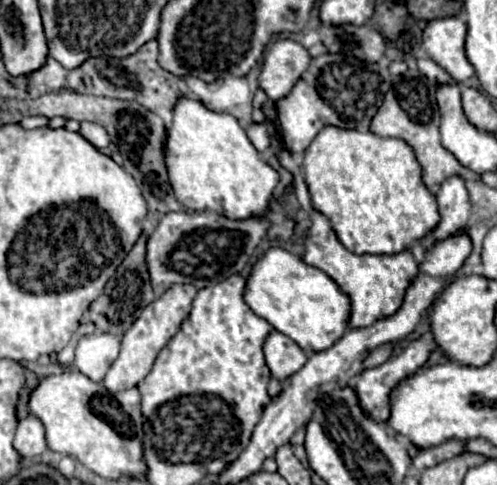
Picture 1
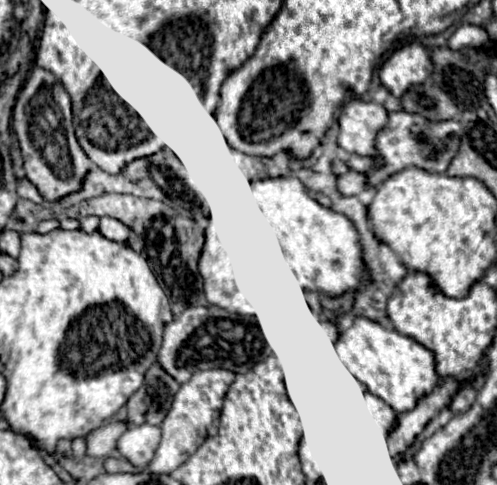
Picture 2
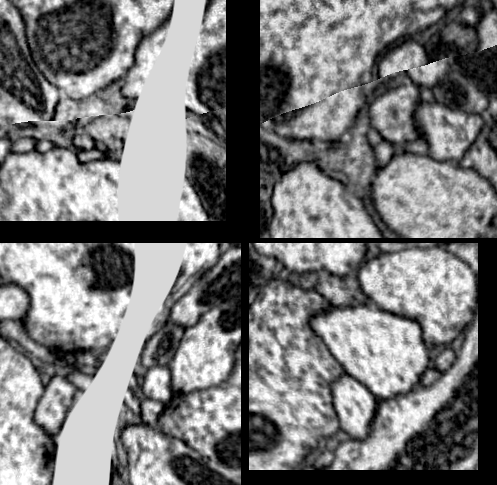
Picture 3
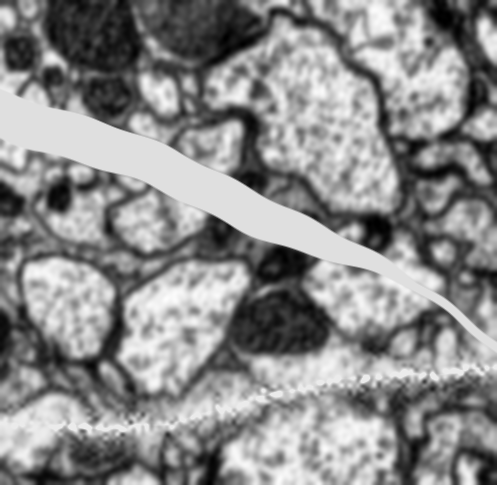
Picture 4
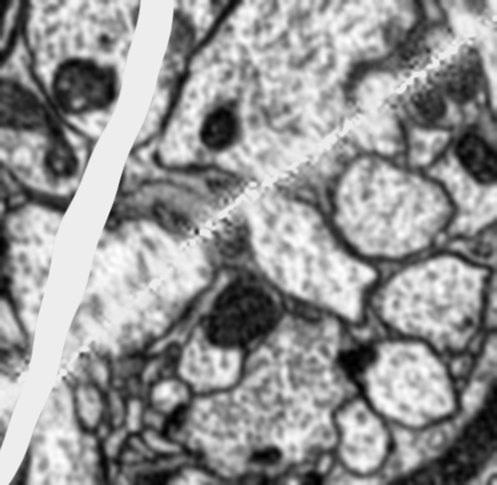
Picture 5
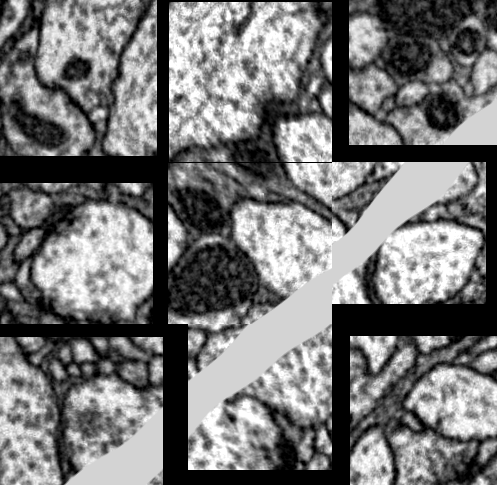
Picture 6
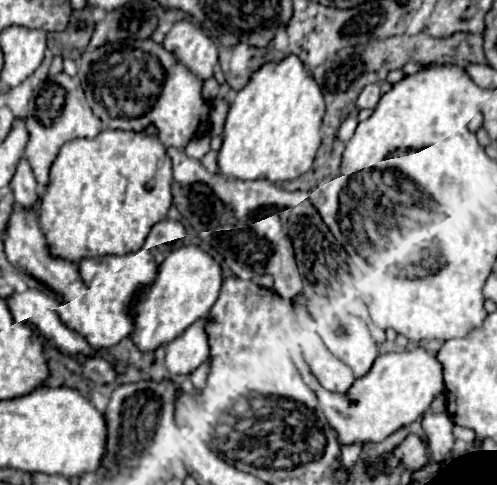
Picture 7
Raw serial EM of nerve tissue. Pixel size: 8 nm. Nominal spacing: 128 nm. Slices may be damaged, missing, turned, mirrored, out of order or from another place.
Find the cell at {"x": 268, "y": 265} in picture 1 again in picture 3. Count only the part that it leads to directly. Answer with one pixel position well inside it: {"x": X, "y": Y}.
{"x": 385, "y": 353}

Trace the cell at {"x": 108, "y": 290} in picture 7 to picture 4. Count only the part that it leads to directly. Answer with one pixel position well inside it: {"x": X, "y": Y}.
{"x": 71, "y": 301}

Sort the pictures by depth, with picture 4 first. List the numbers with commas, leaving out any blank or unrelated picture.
4, 6, 5, 3, 2, 1, 7

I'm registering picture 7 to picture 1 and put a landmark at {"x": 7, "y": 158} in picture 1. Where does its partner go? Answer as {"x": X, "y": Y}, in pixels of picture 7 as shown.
{"x": 467, "y": 109}

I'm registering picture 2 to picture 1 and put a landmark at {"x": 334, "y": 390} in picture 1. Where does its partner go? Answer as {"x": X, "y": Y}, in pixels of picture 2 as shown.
{"x": 413, "y": 442}

